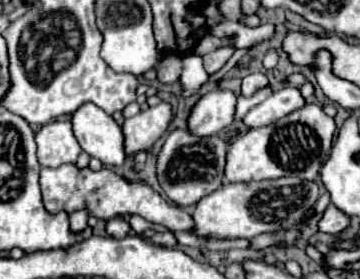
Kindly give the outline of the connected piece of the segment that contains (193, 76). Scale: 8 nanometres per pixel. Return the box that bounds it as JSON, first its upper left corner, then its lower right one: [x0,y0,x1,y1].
[180,54,206,96]

